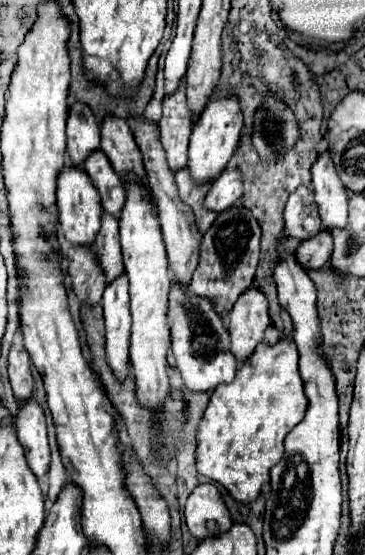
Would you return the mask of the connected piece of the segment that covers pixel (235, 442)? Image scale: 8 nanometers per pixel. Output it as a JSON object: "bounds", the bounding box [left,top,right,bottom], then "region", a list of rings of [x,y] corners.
{"bounds":[197,338,307,504],"region":[[[281,338],[275,346],[259,344],[253,356],[237,370],[235,380],[213,390],[199,422],[197,472],[223,484],[241,504],[249,504],[261,494],[263,484],[269,482],[269,470],[283,456],[285,436],[305,416],[307,396],[297,360],[297,348],[287,338]]]}

